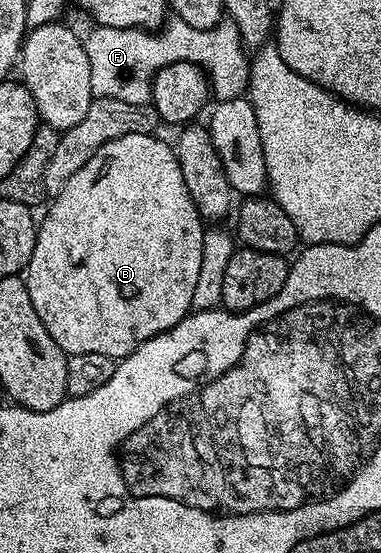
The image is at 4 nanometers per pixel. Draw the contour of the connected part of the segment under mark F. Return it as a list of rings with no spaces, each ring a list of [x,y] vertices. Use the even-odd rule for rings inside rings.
[[[175,18],[164,22],[159,32],[107,26],[96,26],[93,29],[84,40],[90,62],[93,97],[147,105],[155,72],[168,64],[182,62],[196,63],[205,70],[210,81],[211,95],[217,101],[243,97],[249,89],[250,58],[240,40],[239,29],[229,20],[218,22],[211,29],[193,28]]]

